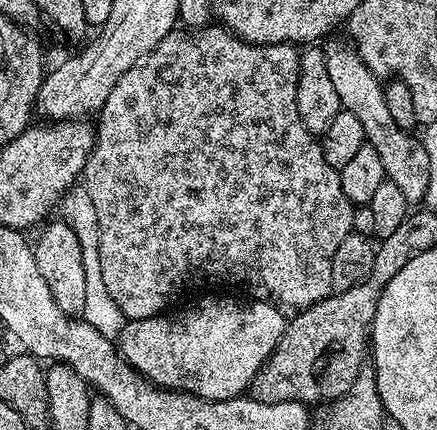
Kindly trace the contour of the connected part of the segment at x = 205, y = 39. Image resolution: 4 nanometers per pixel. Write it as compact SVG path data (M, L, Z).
M223 26L212 27L197 28L193 32L173 30L166 38L162 38L162 42L158 42L158 46L154 46L154 50L150 54L146 54L146 58L142 58L142 62L130 66L130 70L126 70L126 74L122 74L122 78L118 78L114 90L110 90L110 98L106 98L106 102L99 110L98 119L100 121L95 121L94 124L96 141L82 173L82 185L84 184L85 190L88 191L87 203L94 210L94 214L98 214L98 258L102 261L102 283L106 285L106 291L110 293L110 298L114 298L114 302L118 302L118 310L122 310L125 321L159 316L165 310L171 309L177 303L175 300L183 292L188 292L191 288L204 287L208 287L204 289L212 290L215 289L212 287L218 284L228 286L230 288L227 289L230 290L234 286L244 288L245 293L243 292L243 295L245 297L265 300L288 314L304 312L310 306L317 304L318 301L325 300L326 297L333 295L334 289L330 278L330 270L334 262L334 253L338 251L338 245L342 243L342 238L346 238L352 232L354 205L350 202L350 198L346 198L346 194L342 194L339 171L334 166L330 166L330 162L326 162L326 158L320 149L319 139L310 130L306 130L306 126L298 114L298 86L284 86L282 82L286 80L286 76L278 76L278 70L282 68L282 64L278 66L278 62L286 60L286 52L292 54L294 51L294 56L300 56L301 49L294 44L251 44L240 39L239 36L235 36L233 32L228 31Z

